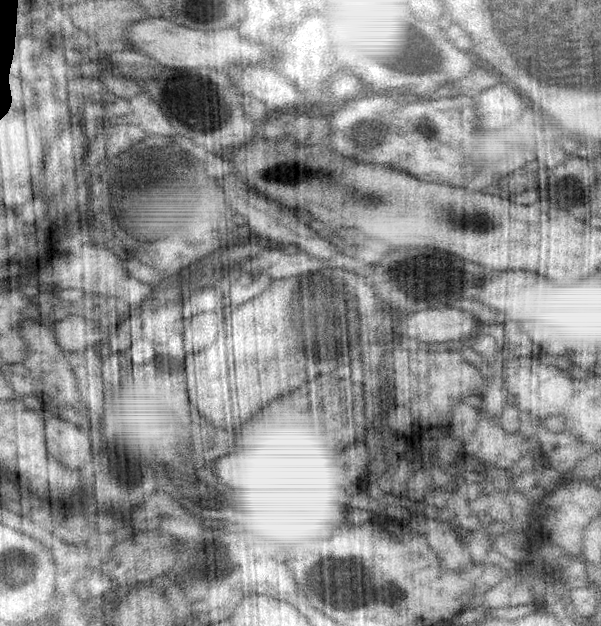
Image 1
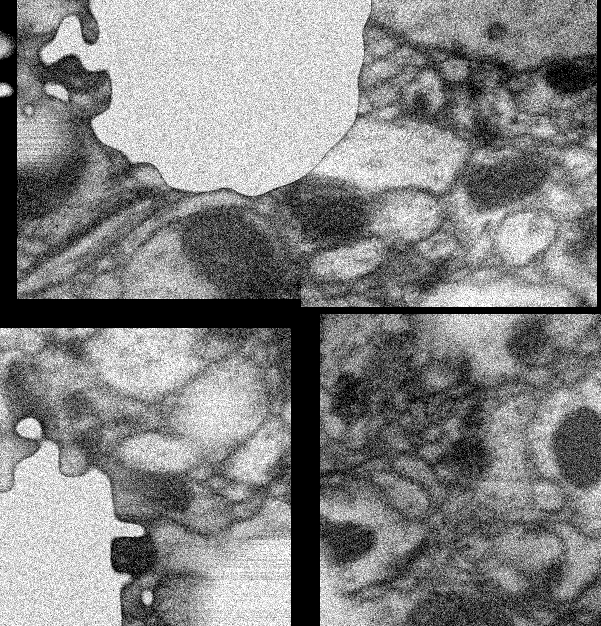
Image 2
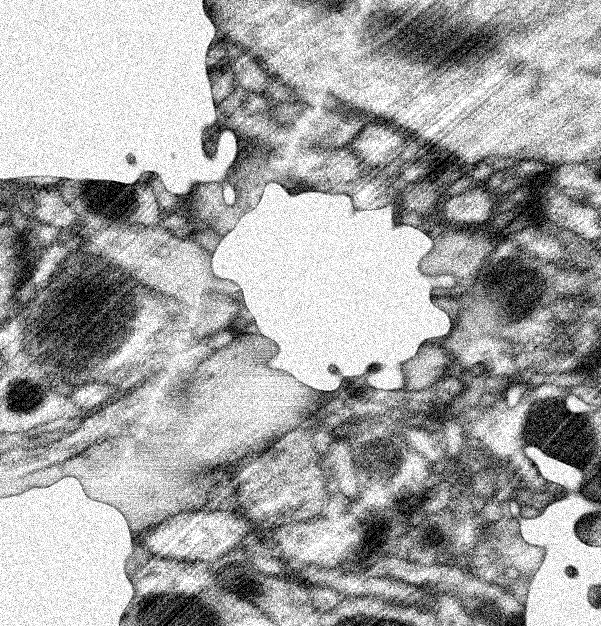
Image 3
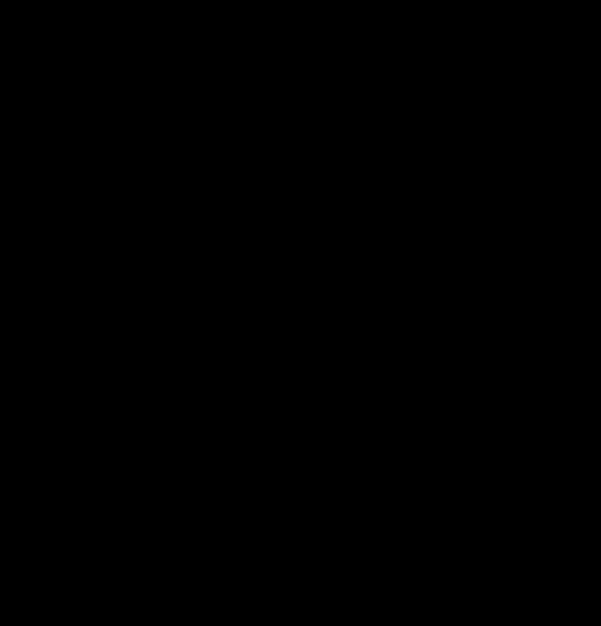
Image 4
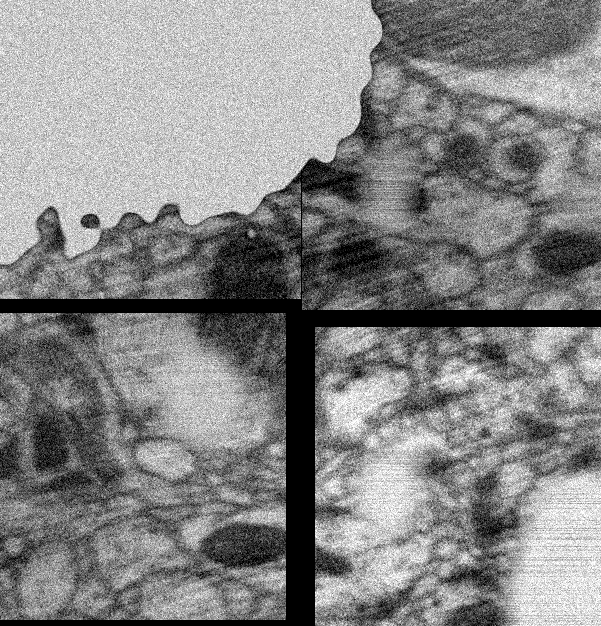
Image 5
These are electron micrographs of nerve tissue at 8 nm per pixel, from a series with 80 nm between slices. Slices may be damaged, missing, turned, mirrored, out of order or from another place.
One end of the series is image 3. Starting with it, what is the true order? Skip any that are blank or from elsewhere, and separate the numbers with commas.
3, 2, 1, 5

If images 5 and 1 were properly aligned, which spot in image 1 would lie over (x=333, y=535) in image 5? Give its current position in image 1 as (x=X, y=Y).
(x=388, y=555)

